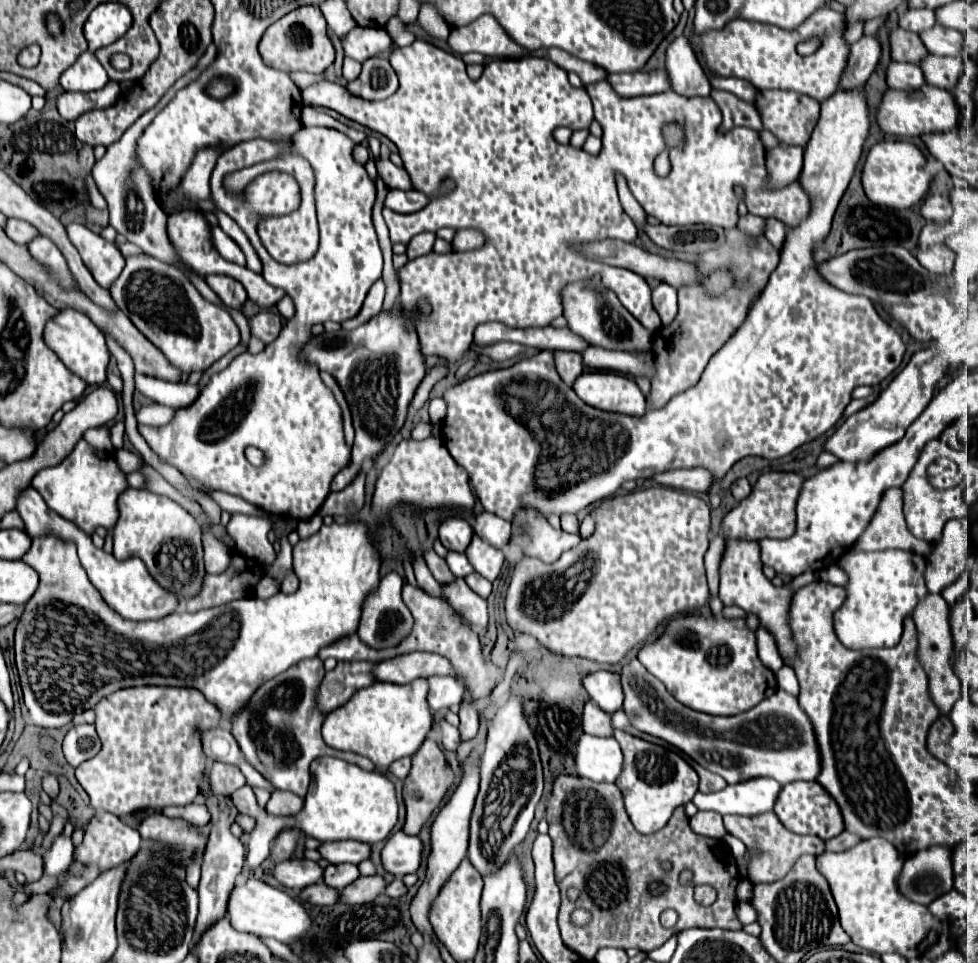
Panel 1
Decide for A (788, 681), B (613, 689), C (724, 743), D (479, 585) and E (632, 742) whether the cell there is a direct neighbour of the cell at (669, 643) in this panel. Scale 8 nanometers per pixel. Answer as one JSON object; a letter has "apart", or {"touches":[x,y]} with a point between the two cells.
{"A":{"touches":[776,680]},"B":"apart","C":{"touches":[687,705]},"D":"apart","E":"apart"}

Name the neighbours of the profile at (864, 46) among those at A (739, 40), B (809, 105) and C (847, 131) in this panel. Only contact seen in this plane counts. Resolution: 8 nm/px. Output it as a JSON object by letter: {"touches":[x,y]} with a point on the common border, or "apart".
{"A":{"touches":[845,67]},"B":"apart","C":{"touches":[851,88]}}

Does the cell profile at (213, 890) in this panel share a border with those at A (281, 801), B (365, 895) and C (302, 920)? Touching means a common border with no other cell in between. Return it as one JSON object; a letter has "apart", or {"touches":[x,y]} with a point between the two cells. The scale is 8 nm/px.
{"A":"apart","B":"apart","C":{"touches":[228,901]}}

